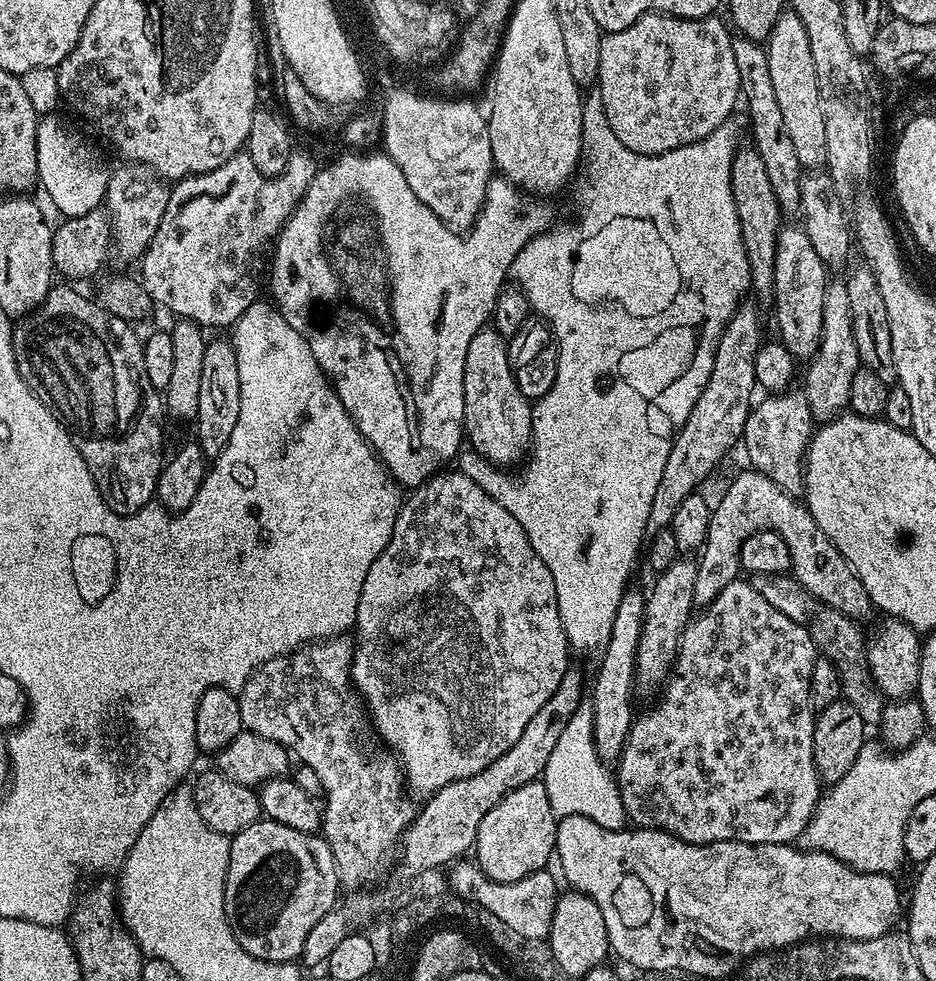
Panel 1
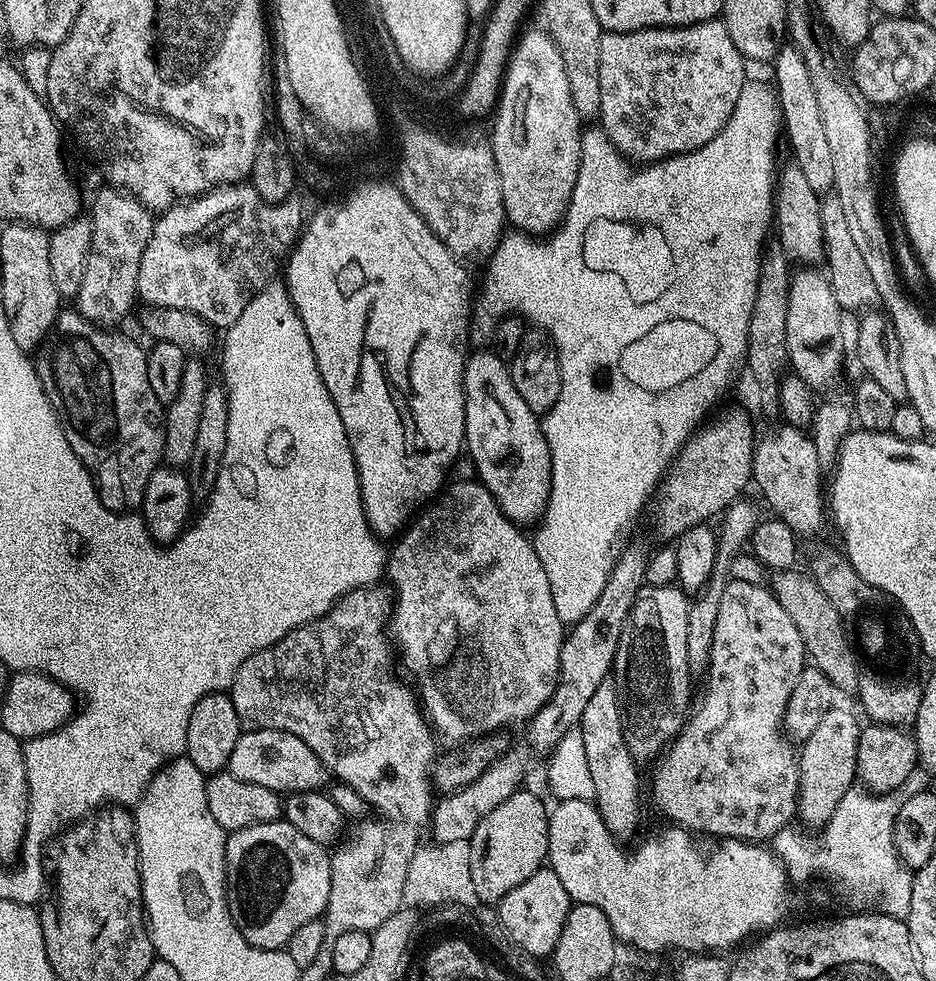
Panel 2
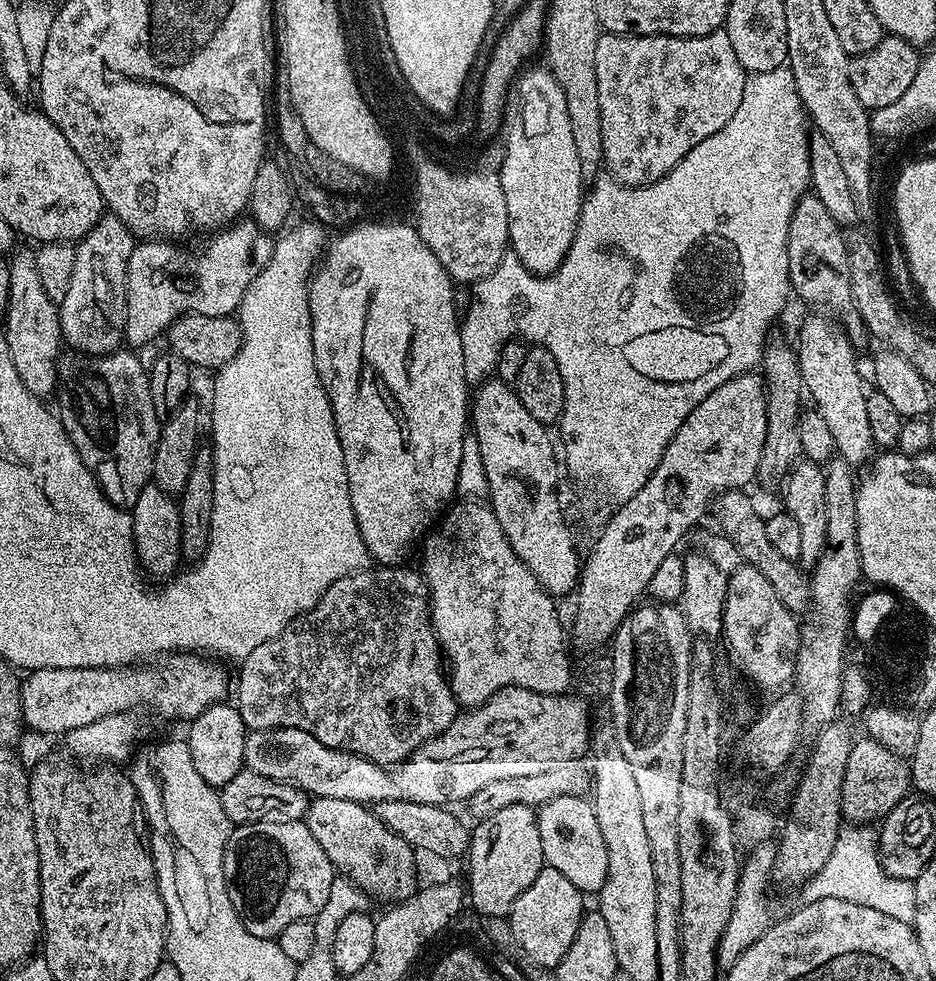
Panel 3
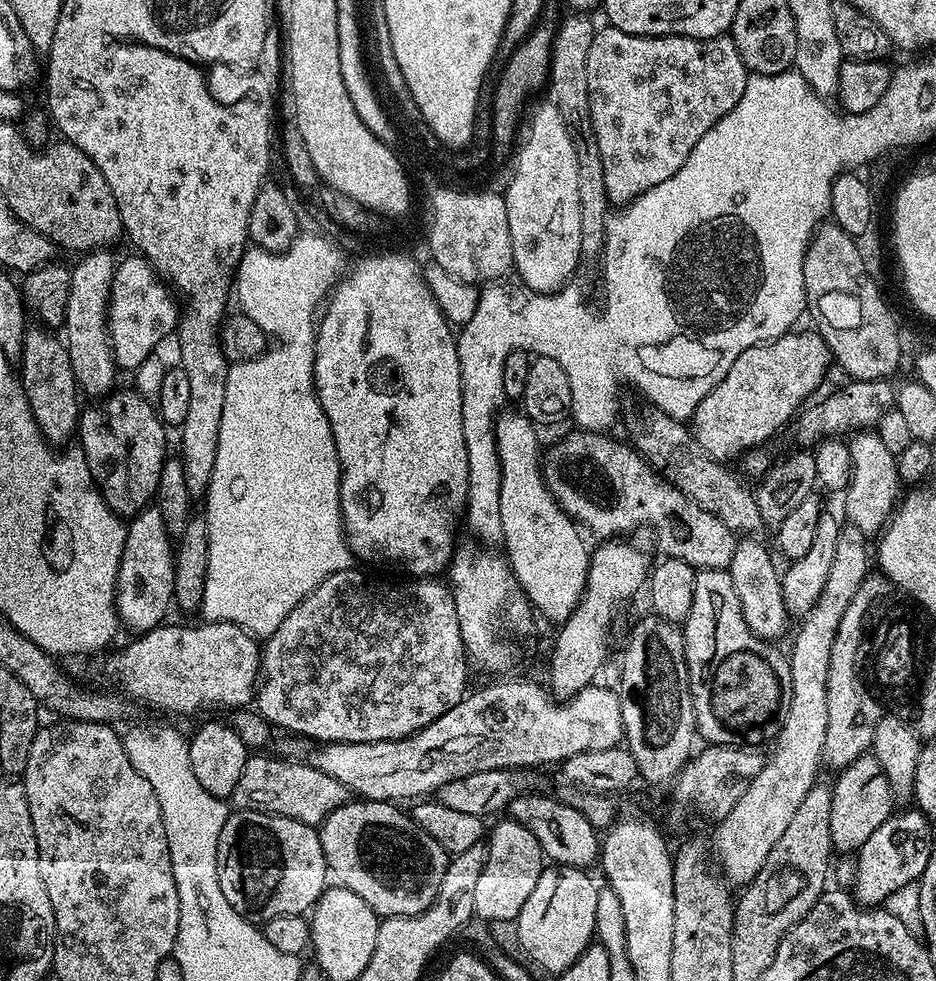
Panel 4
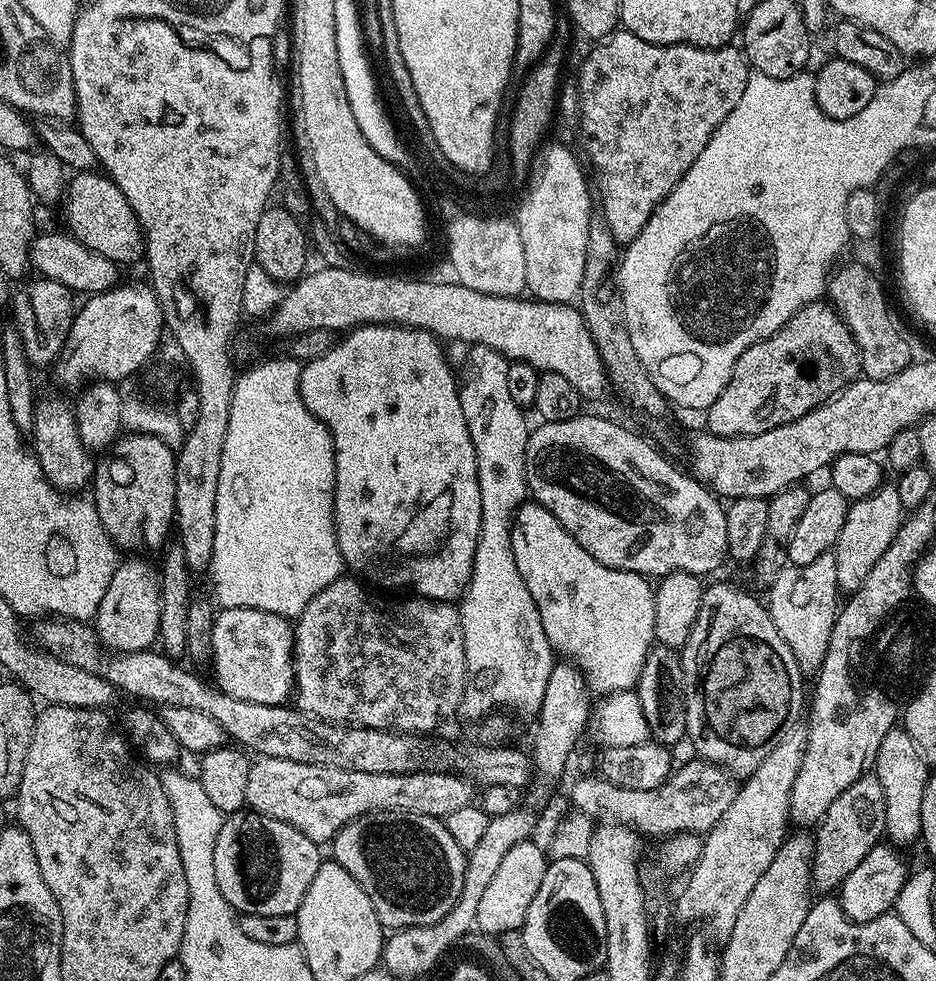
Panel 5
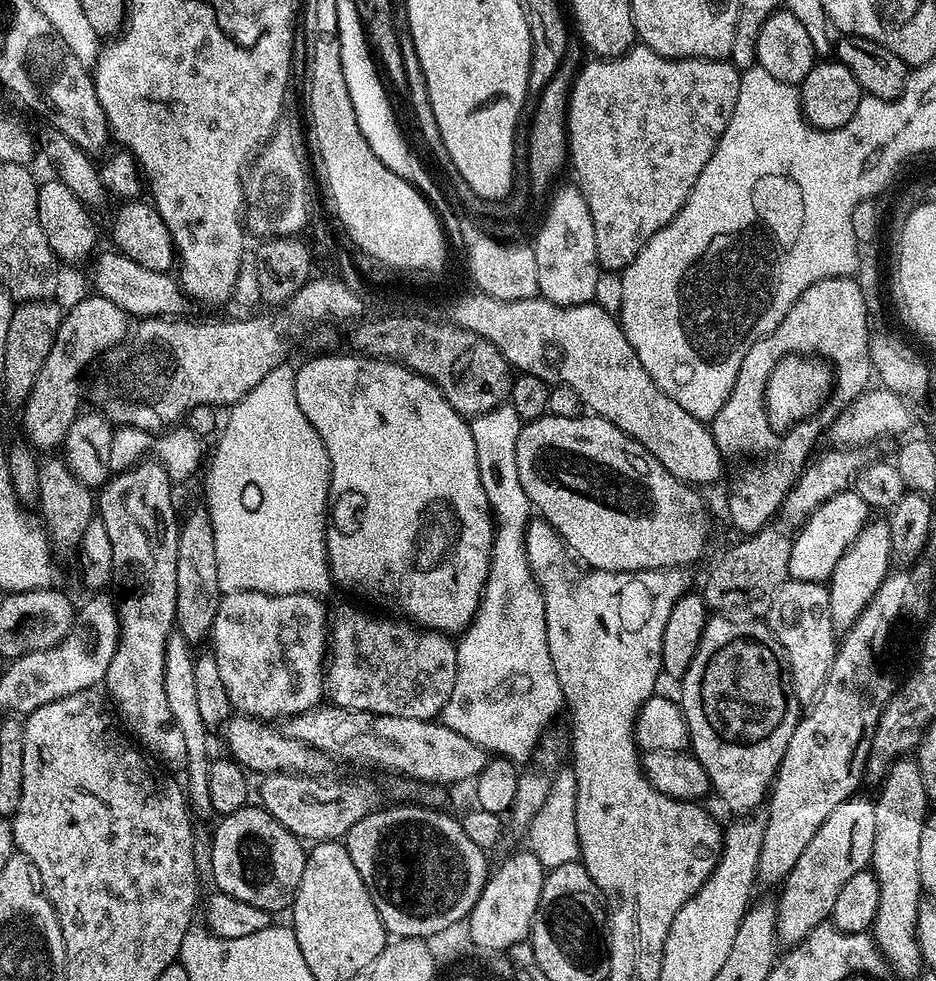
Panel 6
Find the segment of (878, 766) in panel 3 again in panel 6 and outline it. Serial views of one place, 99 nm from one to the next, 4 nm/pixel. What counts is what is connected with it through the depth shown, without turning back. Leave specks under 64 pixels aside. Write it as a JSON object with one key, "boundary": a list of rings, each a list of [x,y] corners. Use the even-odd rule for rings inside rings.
{"boundary":[[[853,794],[846,802],[838,805],[831,812],[830,818],[818,826],[818,834],[810,838],[810,846],[802,850],[802,858],[794,862],[790,874],[784,879],[782,887],[779,889],[780,896],[776,900],[776,939],[781,945],[791,946],[800,944],[810,934],[810,930],[817,928],[819,924],[825,923],[831,917],[834,910],[834,902],[838,898],[838,893],[846,882],[854,874],[865,871],[871,865],[872,851],[874,850],[874,826],[876,825],[876,806],[871,799]]]}

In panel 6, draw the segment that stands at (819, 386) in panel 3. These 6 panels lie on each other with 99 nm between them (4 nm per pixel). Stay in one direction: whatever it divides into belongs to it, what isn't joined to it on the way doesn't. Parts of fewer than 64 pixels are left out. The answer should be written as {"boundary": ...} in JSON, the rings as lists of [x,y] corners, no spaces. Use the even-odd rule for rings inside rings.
{"boundary":[[[869,519],[864,528],[854,538],[854,542],[838,558],[832,576],[826,581],[830,594],[830,622],[837,633],[843,634],[866,610],[870,598],[882,586],[882,582],[889,574],[892,564],[892,543],[890,542],[890,526],[887,519]]]}

